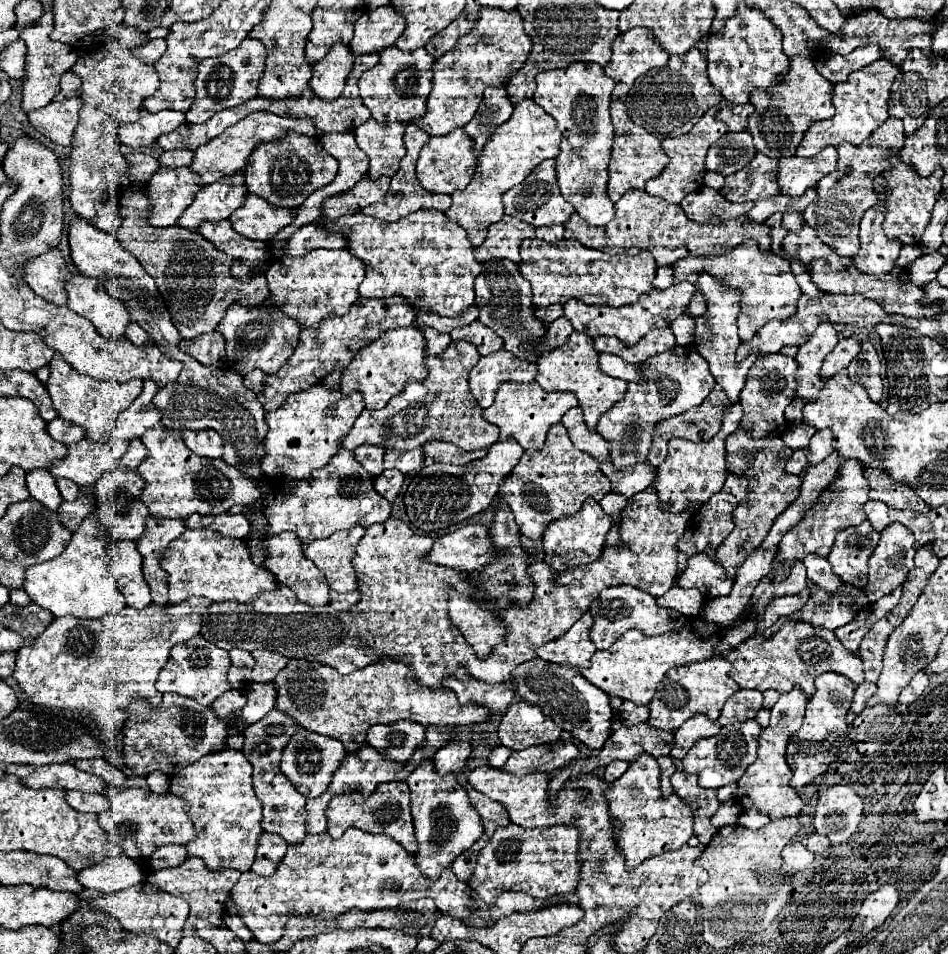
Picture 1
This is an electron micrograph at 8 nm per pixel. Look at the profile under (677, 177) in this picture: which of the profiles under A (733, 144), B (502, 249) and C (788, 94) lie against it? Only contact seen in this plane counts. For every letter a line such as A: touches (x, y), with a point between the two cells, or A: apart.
A: touches (708, 150)
B: apart
C: apart

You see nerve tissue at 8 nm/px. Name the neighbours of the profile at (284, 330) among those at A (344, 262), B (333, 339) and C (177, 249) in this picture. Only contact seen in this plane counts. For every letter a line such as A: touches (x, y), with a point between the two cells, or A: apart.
A: touches (284, 313)
B: touches (282, 364)
C: touches (237, 304)

